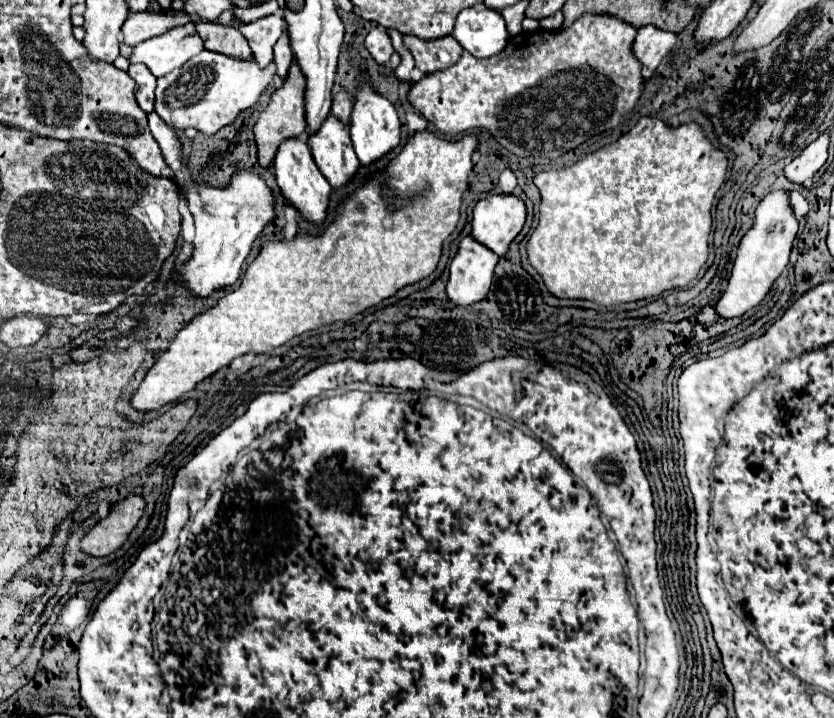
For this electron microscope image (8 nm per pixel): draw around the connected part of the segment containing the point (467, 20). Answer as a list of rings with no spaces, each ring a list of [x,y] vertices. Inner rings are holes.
[[[468,8],[456,18],[452,36],[476,58],[488,58],[504,50],[508,42],[506,22],[500,12],[490,8]]]

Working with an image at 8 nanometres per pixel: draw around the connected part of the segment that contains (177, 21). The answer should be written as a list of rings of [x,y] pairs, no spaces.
[[[136,12],[136,14],[130,14],[122,26],[122,34],[124,34],[122,42],[126,46],[136,46],[142,40],[160,36],[186,22],[196,22],[196,20],[190,18],[188,14],[170,16],[170,14],[156,14],[156,12]]]

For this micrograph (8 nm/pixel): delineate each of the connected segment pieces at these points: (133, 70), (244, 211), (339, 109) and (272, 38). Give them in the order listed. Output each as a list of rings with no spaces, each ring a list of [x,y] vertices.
[[[132,64],[128,70],[130,78],[136,82],[134,86],[134,96],[138,106],[150,114],[154,110],[154,90],[156,90],[156,78],[144,64]]]
[[[236,172],[228,188],[212,188],[204,184],[190,186],[186,190],[186,200],[196,226],[192,242],[194,250],[188,262],[174,268],[176,276],[170,280],[194,298],[208,298],[216,290],[232,286],[238,280],[252,242],[274,218],[274,198],[262,178],[252,172]]]
[[[336,92],[334,100],[332,100],[332,114],[342,122],[342,124],[350,124],[350,114],[352,114],[352,98],[348,92]]]
[[[272,14],[256,22],[244,24],[238,30],[248,40],[248,46],[252,48],[252,56],[258,60],[260,68],[266,68],[274,60],[272,46],[276,44],[276,40],[284,30],[284,18],[280,14]]]

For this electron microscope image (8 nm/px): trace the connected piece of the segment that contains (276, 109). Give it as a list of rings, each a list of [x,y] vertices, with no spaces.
[[[292,62],[288,78],[284,80],[282,88],[278,88],[272,94],[270,104],[266,106],[266,110],[260,114],[260,118],[256,120],[256,124],[252,128],[256,150],[258,150],[258,164],[262,168],[272,166],[272,160],[276,156],[278,146],[286,138],[300,138],[302,132],[304,132],[304,128],[306,128],[306,118],[304,118],[304,76],[302,76],[300,68],[296,66],[296,62]]]

